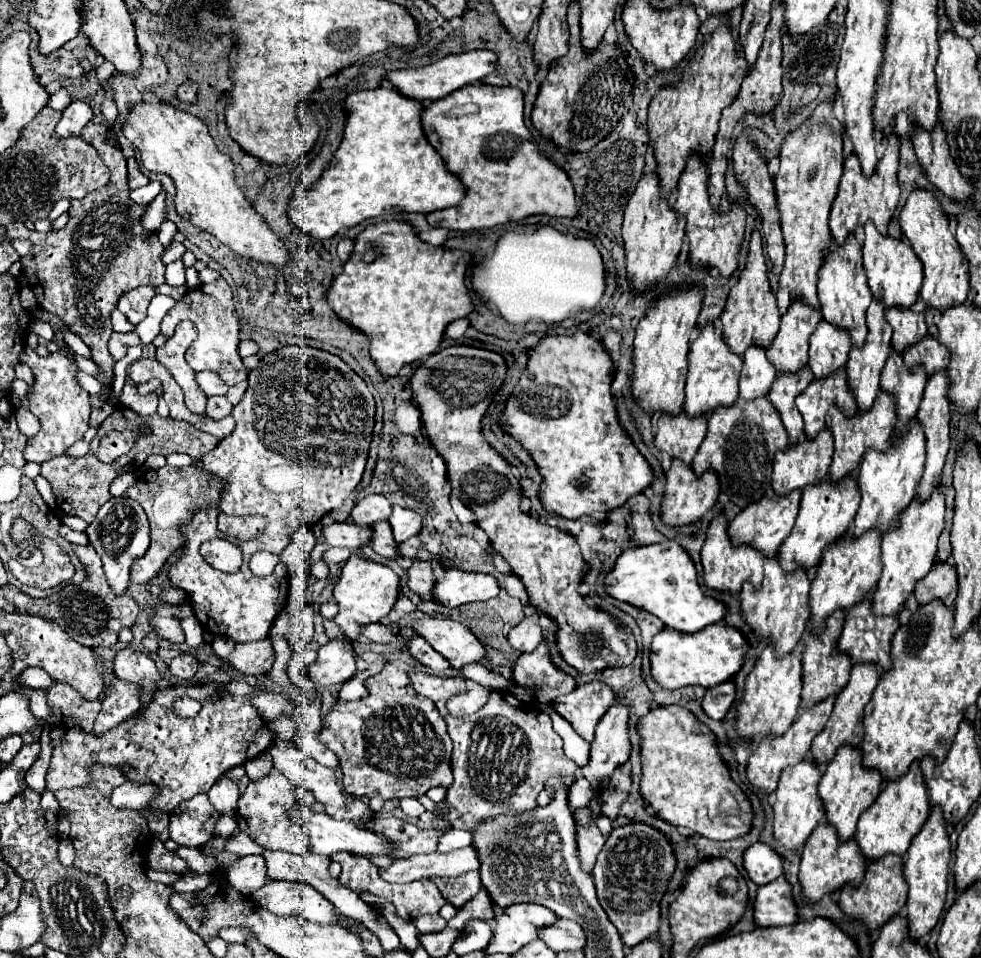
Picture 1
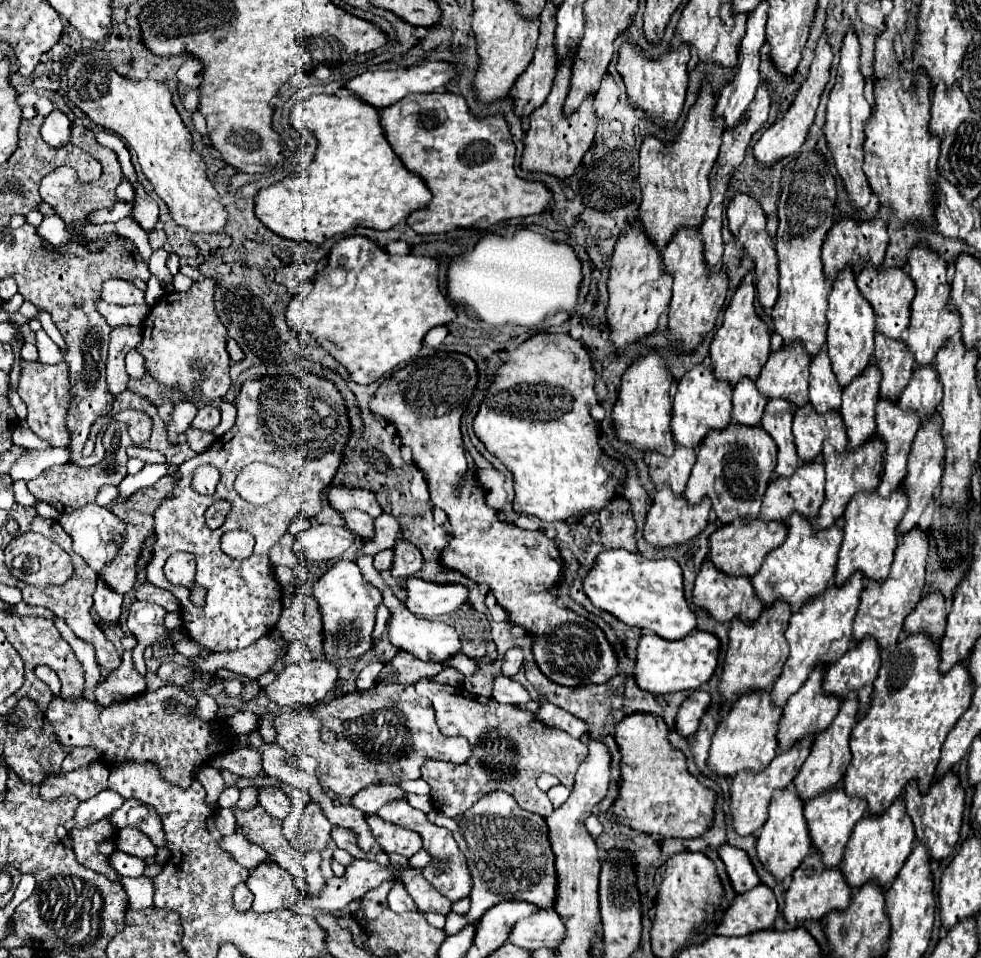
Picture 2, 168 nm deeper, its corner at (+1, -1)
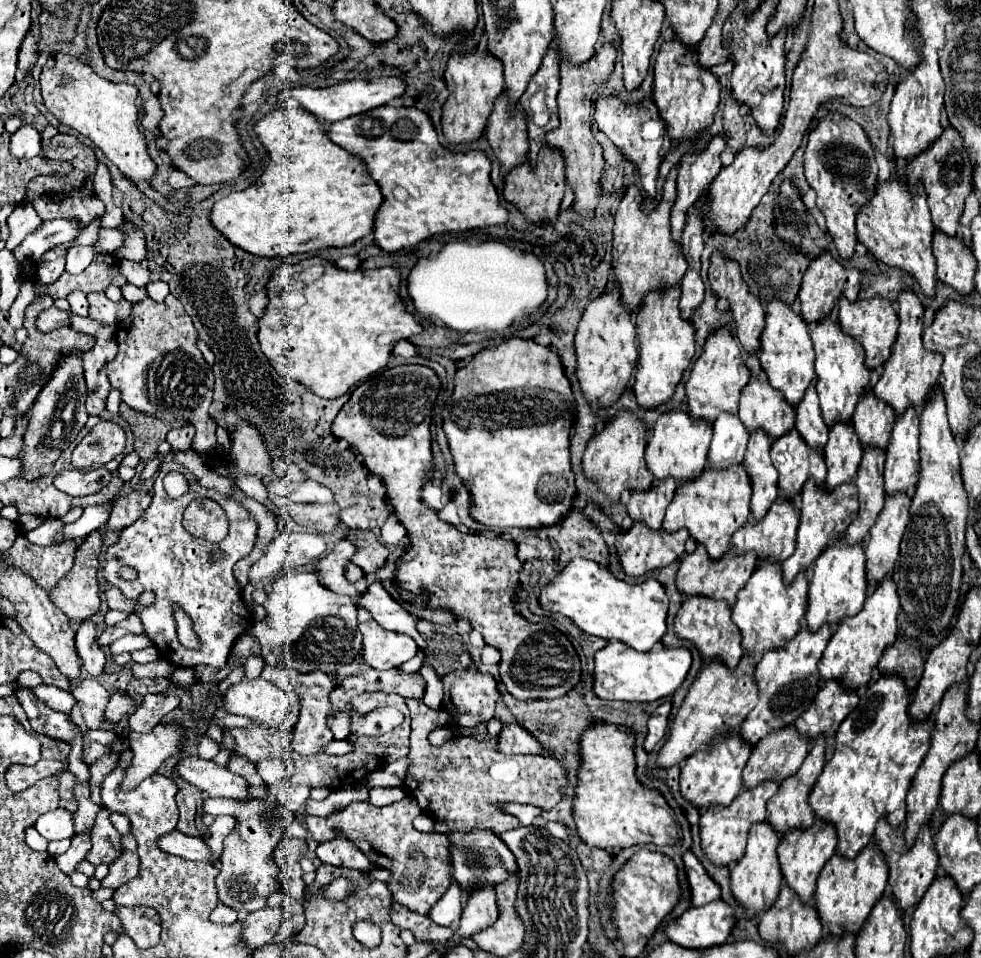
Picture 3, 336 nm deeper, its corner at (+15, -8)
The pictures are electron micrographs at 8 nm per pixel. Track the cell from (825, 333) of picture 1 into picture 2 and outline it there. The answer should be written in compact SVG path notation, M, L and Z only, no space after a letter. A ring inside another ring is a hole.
M820 351L810 363L810 403L818 413L840 411L842 389L832 371L826 351Z

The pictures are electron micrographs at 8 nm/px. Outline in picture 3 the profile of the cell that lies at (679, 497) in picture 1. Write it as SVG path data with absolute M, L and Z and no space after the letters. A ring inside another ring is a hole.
M634 524L630 530L616 536L616 550L620 556L620 564L628 576L642 576L648 570L662 568L672 564L684 554L684 542L690 538L686 528L680 528L678 532L666 532L666 530L650 530L646 524Z

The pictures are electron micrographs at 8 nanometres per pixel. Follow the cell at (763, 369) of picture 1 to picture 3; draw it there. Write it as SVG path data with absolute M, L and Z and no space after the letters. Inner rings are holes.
M724 412L712 422L712 426L714 426L714 438L710 444L708 464L716 468L728 468L732 464L740 464L744 460L746 442L750 438L740 416Z

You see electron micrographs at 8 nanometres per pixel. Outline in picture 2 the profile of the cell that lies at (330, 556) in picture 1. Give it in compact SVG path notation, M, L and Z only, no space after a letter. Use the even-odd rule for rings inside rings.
M360 557L358 559L358 567L362 569L362 575L368 583L372 583L374 587L382 589L382 597L384 597L384 605L390 609L390 619L388 619L388 641L400 649L400 651L408 651L412 653L416 659L422 659L422 661L444 661L448 657L452 657L454 653L460 651L462 643L458 639L458 633L456 629L452 629L450 625L446 623L440 623L440 621L428 621L428 619L422 619L422 617L416 617L412 615L404 603L392 593L392 589L382 581L382 575L374 569L372 565L372 557Z

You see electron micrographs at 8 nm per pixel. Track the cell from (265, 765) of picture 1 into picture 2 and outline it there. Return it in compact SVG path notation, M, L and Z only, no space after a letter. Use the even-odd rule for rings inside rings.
M254 787L242 789L236 807L238 807L238 809L250 809L250 807L256 807L256 789L254 789Z

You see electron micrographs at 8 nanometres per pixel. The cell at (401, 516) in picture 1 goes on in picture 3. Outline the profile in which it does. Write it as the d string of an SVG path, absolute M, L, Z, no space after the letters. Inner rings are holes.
M340 540L330 554L320 558L318 574L324 578L324 584L330 590L358 600L363 594L361 590L366 590L368 587L366 579L360 579L357 583L352 584L344 578L344 568L352 560L354 554L356 554L356 544L348 540Z

